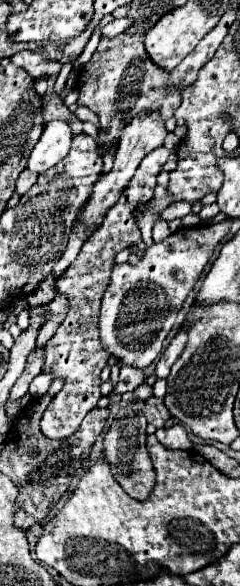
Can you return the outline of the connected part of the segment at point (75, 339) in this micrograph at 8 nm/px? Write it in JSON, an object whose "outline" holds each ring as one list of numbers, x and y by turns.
{"outline":[[163,146,143,158,135,176,131,178,129,188,123,192,123,198,119,198,119,202,107,212,101,228,83,244,79,260,63,274,63,278,59,278,57,288,61,294,67,294,69,312,63,324,57,328,55,336,45,344,45,372,51,372,55,378,65,378,63,390,53,398,41,418,41,432,51,440,69,438,79,428,85,414,93,410,101,400,101,370,107,366,107,360,111,356,99,340,97,320,101,298,111,282,111,266,115,266,115,256,127,246,145,248,135,218,131,218,131,206,139,206,139,202,147,204,153,198,159,168,163,168,167,158,169,150]]}

